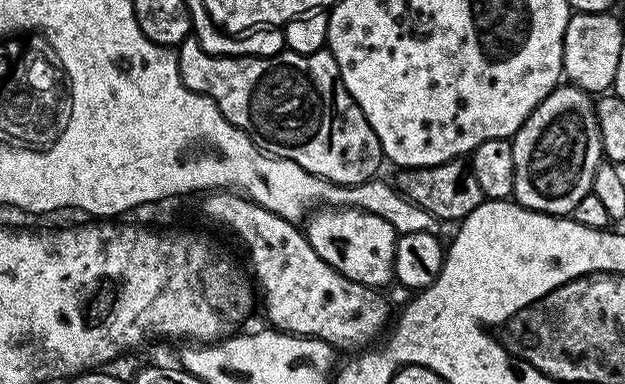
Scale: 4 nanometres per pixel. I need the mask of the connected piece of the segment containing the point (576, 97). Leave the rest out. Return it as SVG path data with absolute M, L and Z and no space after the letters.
M557 86L526 118L524 125L511 137L514 150L514 190L512 196L523 208L544 212L547 216L567 217L592 191L595 172L605 159L603 138L596 118L596 103L589 93L575 86Z

